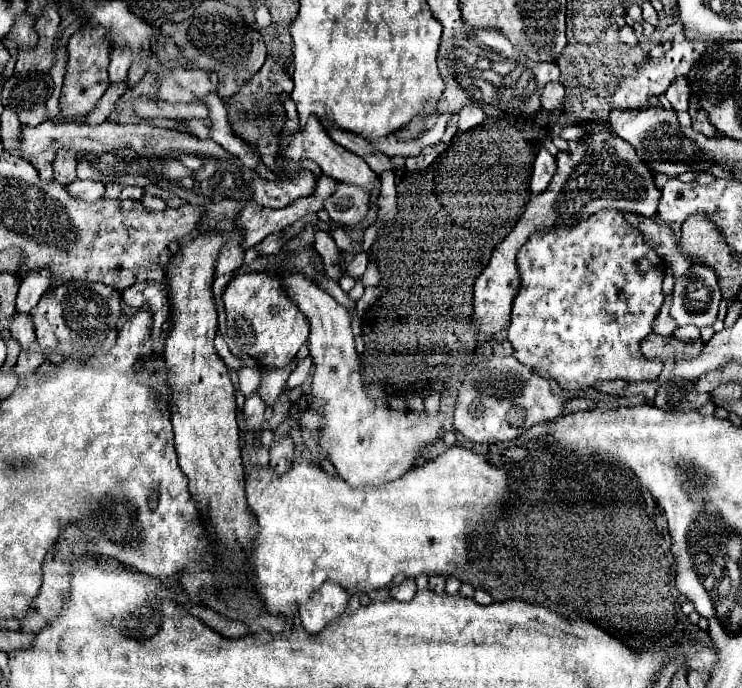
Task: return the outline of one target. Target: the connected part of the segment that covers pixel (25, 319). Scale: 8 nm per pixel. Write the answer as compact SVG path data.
M16 312L16 314L12 316L12 322L10 322L10 334L12 334L12 338L16 338L16 340L20 342L22 348L28 348L28 346L36 340L30 314Z

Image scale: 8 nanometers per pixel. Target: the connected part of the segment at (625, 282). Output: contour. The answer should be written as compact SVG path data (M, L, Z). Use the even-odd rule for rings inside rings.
M602 210L596 212L594 216L590 216L586 222L578 224L578 226L564 226L564 228L550 228L550 230L538 230L534 232L528 242L520 248L518 252L518 272L522 278L518 296L514 298L512 304L512 320L510 320L510 328L508 328L508 340L514 348L514 358L518 358L524 366L536 370L536 372L546 372L552 380L556 380L560 384L562 390L578 394L578 392L588 392L592 384L602 382L602 380L626 380L626 382L650 382L656 380L662 372L662 362L654 362L654 360L646 360L640 354L640 342L652 332L652 322L660 312L660 306L664 302L664 294L662 294L662 280L664 280L664 270L666 264L662 262L662 258L658 258L658 254L654 254L654 250L650 250L650 246L646 246L642 234L638 228L634 228L632 224L626 222L624 214L618 210Z

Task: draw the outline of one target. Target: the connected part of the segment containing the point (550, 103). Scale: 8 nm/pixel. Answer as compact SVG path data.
M548 82L542 90L540 102L544 110L556 110L562 108L562 100L564 100L564 86L560 82Z

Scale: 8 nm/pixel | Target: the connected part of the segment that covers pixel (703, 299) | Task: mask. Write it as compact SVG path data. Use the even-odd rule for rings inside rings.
M694 262L690 270L676 280L672 292L670 318L676 328L694 324L696 328L706 328L716 322L718 304L720 304L718 278L708 266L698 266Z

